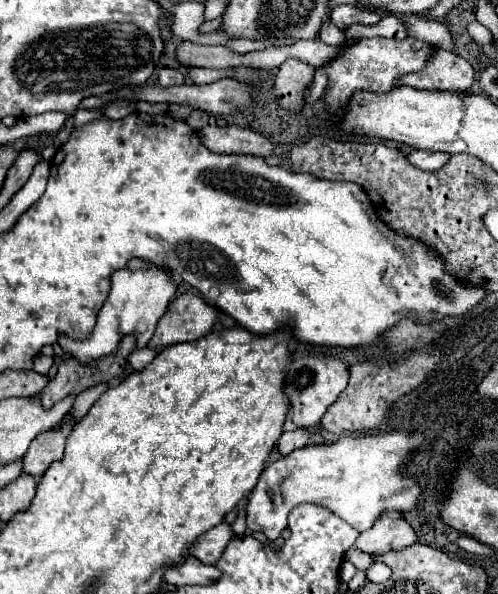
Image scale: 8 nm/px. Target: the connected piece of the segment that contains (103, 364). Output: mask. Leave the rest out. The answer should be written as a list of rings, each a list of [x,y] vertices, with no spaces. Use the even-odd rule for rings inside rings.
[[[123,336],[123,340],[121,340],[121,346],[119,346],[119,350],[115,352],[115,354],[109,354],[109,356],[103,356],[103,358],[99,358],[97,362],[93,362],[93,364],[77,364],[75,362],[75,358],[63,358],[67,364],[63,364],[63,360],[61,360],[61,364],[57,366],[57,374],[55,374],[55,378],[43,388],[43,392],[41,392],[41,404],[43,404],[43,408],[51,408],[55,402],[59,402],[59,400],[63,400],[63,398],[67,398],[67,396],[77,396],[77,394],[81,394],[83,390],[87,390],[87,388],[93,388],[93,386],[99,386],[99,384],[103,384],[103,382],[107,382],[107,384],[117,384],[119,382],[119,376],[123,374],[123,370],[125,370],[125,366],[127,366],[127,358],[129,358],[129,354],[133,352],[133,348],[135,348],[135,338],[133,336]]]

